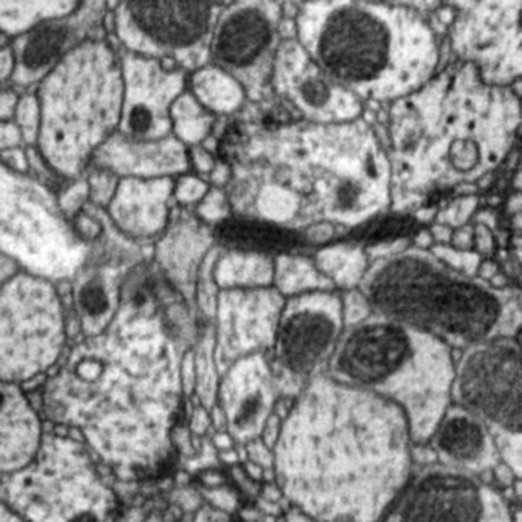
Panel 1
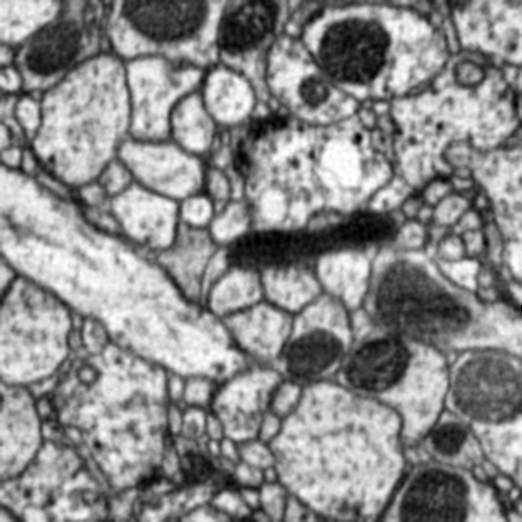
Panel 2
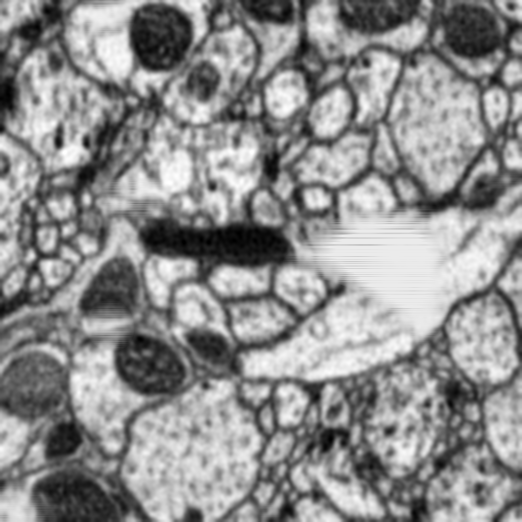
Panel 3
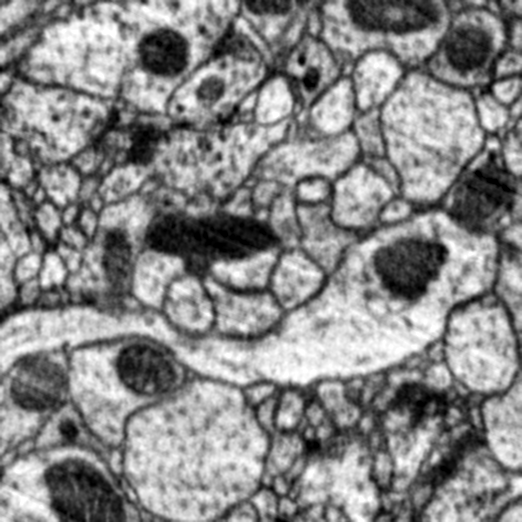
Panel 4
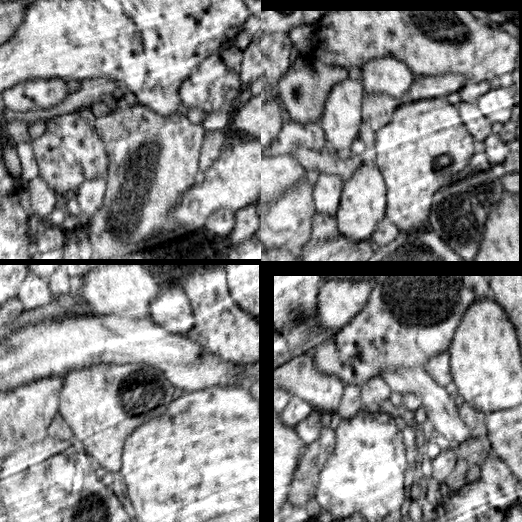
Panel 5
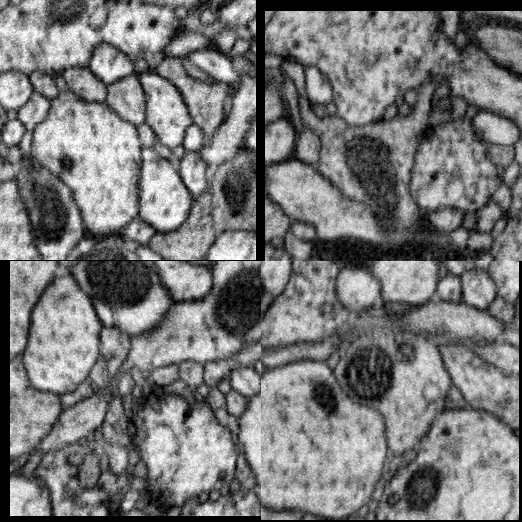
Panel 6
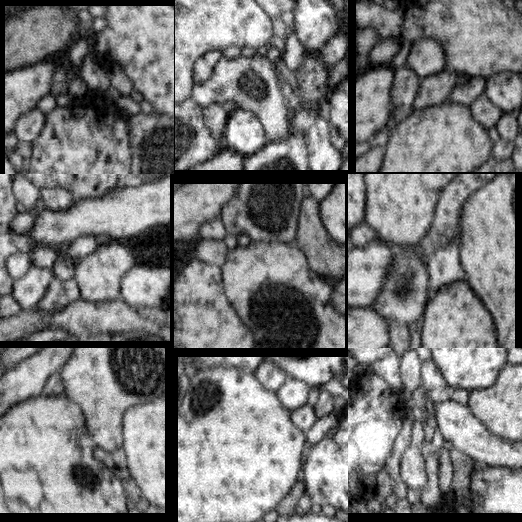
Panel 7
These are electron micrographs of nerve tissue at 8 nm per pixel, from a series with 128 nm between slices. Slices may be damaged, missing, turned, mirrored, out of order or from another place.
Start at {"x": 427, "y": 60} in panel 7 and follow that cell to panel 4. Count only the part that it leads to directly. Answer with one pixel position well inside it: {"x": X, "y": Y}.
{"x": 377, "y": 76}

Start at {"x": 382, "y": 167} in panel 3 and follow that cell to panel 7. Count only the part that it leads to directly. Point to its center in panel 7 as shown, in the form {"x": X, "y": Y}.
{"x": 407, "y": 84}

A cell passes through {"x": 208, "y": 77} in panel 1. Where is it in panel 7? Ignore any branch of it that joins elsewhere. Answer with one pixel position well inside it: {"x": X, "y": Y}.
{"x": 245, "y": 135}

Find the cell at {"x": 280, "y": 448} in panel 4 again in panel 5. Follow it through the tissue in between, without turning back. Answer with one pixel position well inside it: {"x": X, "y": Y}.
{"x": 307, "y": 481}

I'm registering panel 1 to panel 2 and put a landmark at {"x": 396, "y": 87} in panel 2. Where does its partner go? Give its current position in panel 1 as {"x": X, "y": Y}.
{"x": 402, "y": 90}

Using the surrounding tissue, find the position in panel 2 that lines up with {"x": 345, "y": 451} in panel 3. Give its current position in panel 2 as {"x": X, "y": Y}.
{"x": 175, "y": 462}

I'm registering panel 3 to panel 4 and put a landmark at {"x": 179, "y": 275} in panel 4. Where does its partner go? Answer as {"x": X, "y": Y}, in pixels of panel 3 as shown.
{"x": 184, "y": 277}

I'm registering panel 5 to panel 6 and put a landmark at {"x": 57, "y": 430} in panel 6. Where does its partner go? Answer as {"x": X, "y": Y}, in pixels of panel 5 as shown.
{"x": 490, "y": 448}

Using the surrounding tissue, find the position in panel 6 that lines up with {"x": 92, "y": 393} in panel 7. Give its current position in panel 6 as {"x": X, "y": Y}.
{"x": 416, "y": 399}

